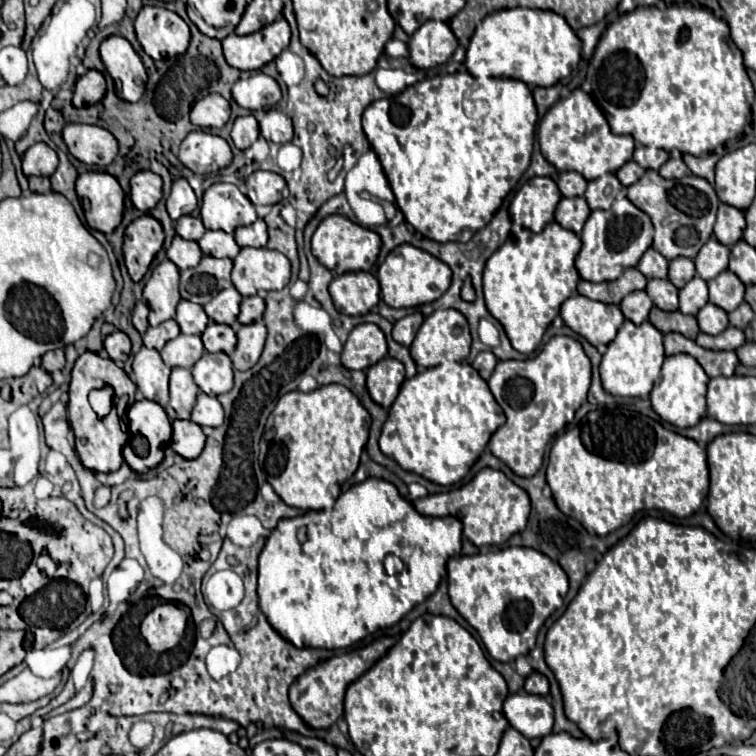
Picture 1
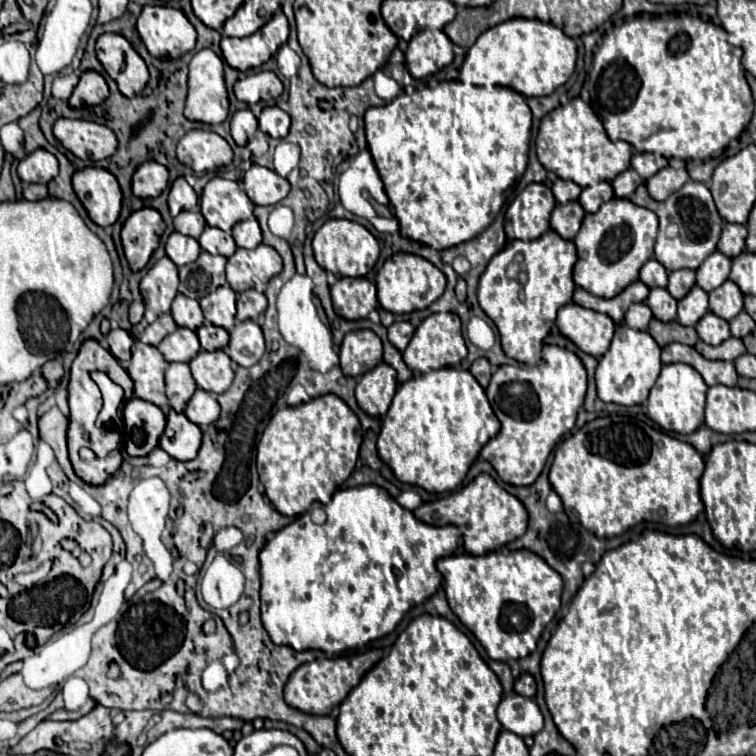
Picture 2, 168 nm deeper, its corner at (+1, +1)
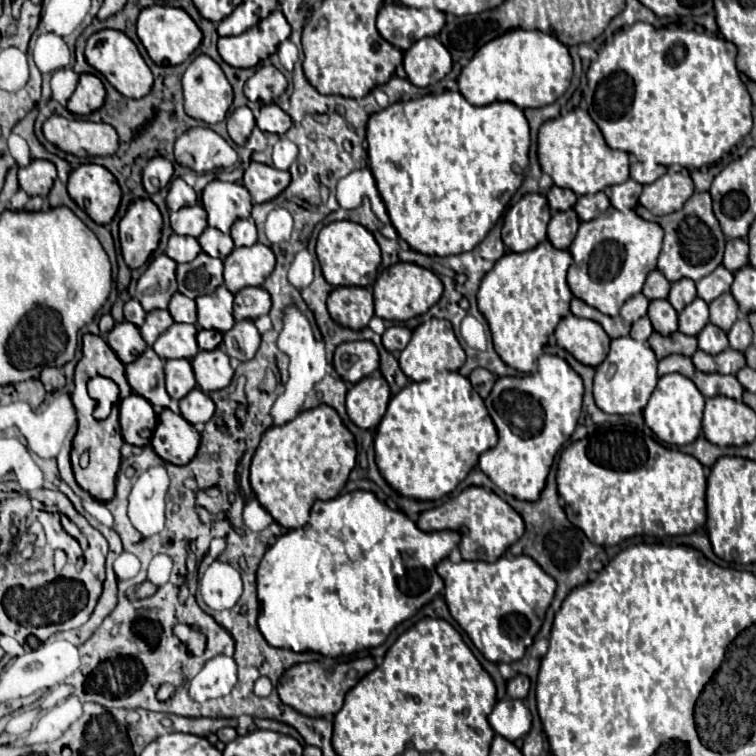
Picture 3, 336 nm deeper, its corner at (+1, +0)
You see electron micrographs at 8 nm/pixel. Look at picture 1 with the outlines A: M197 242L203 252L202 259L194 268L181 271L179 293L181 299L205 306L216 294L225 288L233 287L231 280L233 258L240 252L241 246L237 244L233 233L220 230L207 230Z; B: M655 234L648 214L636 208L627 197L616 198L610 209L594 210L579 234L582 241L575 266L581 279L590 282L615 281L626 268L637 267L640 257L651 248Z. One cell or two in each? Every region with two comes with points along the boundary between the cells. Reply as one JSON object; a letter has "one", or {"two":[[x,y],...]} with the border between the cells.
{"A":{"two":[[203,255],[211,255],[218,258],[230,257],[232,259]]},"B":"one"}

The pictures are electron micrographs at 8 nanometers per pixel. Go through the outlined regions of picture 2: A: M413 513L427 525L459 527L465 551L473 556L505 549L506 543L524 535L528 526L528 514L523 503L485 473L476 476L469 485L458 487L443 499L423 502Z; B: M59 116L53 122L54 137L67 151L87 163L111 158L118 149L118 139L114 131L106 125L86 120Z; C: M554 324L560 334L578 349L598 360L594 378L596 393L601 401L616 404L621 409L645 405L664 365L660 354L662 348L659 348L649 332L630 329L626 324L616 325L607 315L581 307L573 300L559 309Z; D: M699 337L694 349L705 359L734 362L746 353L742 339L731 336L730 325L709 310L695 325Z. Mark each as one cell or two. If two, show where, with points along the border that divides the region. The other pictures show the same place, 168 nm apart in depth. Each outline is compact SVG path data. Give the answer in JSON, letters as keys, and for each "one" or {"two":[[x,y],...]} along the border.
{"A":"one","B":"one","C":{"two":[[616,325],[607,349],[598,360]]},"D":{"two":[[731,336],[715,345],[699,340]]}}

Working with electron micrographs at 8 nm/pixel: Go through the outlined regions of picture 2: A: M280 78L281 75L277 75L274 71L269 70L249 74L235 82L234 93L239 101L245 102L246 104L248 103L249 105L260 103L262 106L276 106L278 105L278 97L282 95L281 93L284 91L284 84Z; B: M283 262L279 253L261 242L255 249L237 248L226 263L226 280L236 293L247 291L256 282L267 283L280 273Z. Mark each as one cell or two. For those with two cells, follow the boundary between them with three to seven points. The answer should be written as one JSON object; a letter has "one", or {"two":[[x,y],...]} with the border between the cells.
{"A":"one","B":"one"}

